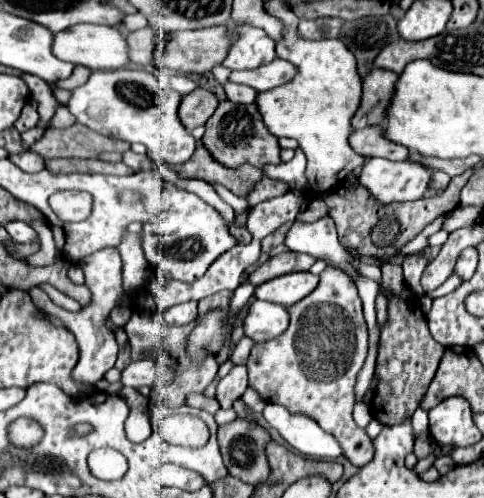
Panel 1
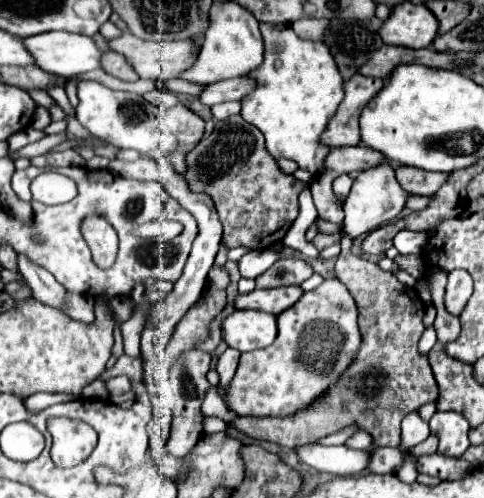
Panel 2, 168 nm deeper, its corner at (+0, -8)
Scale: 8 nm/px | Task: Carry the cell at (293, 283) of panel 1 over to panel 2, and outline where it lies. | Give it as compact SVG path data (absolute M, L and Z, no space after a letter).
M286 286L286 288L268 288L268 290L252 290L250 294L238 294L236 298L236 308L252 308L252 310L262 310L278 316L280 312L288 310L294 306L304 290L300 286Z

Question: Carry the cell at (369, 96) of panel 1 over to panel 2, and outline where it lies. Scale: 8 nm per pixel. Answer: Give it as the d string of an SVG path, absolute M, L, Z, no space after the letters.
M362 74L346 80L344 84L346 96L334 120L328 124L326 136L324 136L330 148L360 144L360 126L358 126L360 112L382 88L384 88L384 80L362 76Z

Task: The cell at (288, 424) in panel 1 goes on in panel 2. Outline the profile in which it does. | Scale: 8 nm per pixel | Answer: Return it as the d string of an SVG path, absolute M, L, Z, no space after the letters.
M318 442L296 446L296 456L300 462L312 466L318 472L328 472L334 476L354 476L366 470L368 452L354 450L348 446L324 446Z

